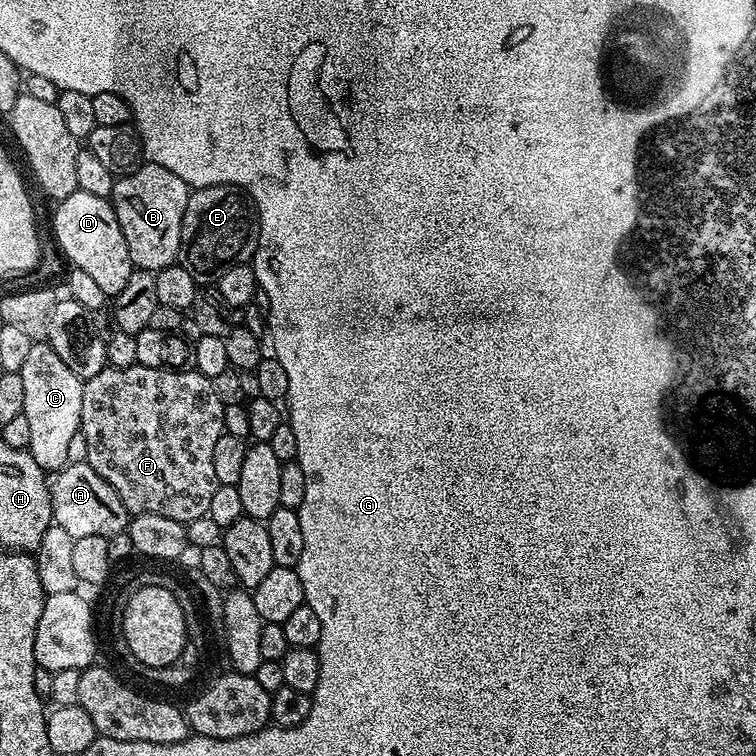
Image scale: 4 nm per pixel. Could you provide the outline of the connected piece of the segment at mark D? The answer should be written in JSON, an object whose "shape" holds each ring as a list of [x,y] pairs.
{"shape":[[[76,191],[65,200],[55,205],[56,213],[52,216],[52,232],[56,235],[56,244],[64,251],[64,256],[71,267],[82,270],[100,287],[106,298],[122,294],[126,281],[134,271],[130,250],[118,226],[116,211],[112,209],[111,199],[103,200],[95,194]]]}

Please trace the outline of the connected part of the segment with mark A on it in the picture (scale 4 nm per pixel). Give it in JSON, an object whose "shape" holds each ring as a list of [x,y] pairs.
{"shape":[[[86,462],[65,464],[55,473],[50,487],[52,519],[58,526],[62,526],[62,530],[66,530],[66,534],[70,534],[73,540],[93,534],[109,537],[127,529],[130,513],[126,506],[122,506],[122,498],[118,498],[114,486],[110,486],[110,482],[106,482],[106,478],[99,476]]]}

